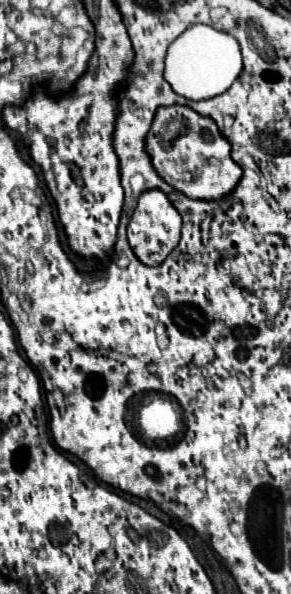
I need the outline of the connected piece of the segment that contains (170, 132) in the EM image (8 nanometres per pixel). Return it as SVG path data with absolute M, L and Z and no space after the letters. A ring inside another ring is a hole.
M188 106L158 108L144 142L158 176L192 200L222 200L240 182L240 164L232 160L232 146L220 136L216 122Z

